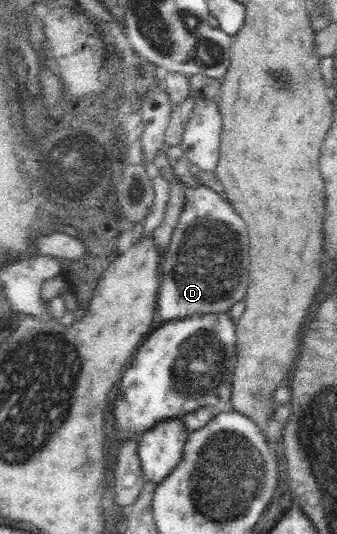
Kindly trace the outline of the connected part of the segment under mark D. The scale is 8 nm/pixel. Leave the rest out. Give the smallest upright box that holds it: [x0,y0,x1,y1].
[156,182,249,321]

